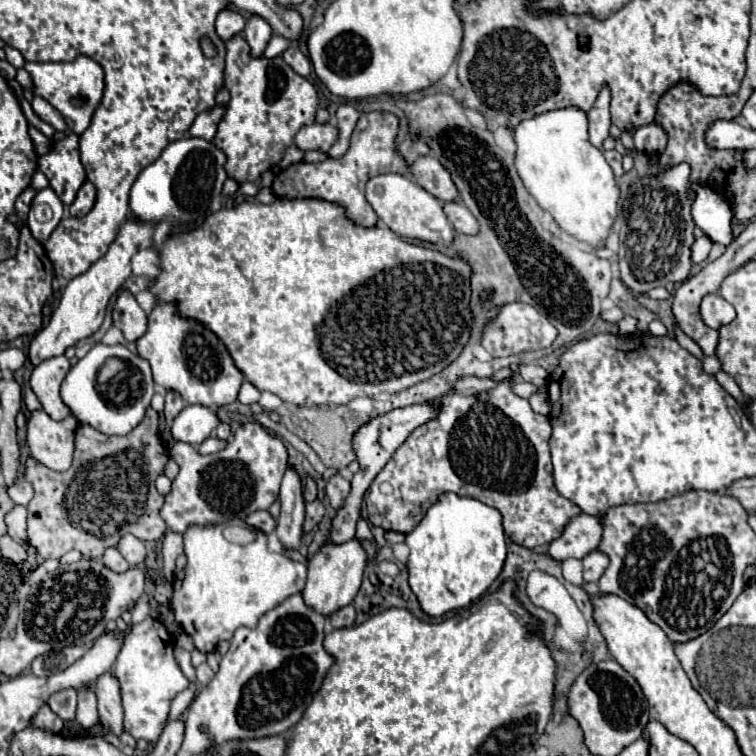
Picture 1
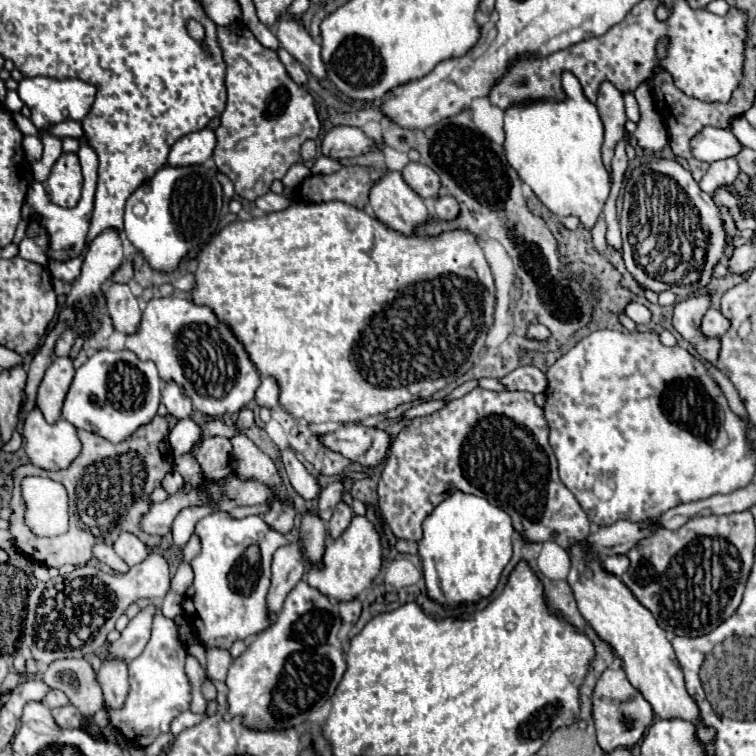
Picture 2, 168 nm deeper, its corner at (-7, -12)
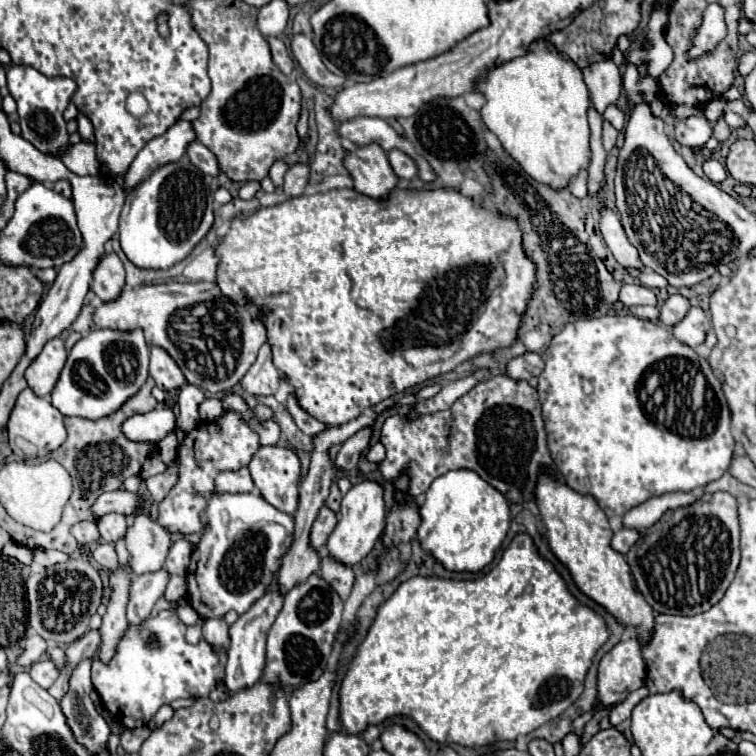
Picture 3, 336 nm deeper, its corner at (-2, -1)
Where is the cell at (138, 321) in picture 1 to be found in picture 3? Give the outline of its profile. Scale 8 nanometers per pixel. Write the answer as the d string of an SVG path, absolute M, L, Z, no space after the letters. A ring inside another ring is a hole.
M113 251L105 253L93 271L93 287L91 287L93 293L101 301L113 301L115 297L119 297L123 285L125 285L125 269L121 259Z

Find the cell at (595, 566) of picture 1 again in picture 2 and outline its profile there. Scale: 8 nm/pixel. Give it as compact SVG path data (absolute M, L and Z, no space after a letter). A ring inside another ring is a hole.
M608 556L602 560L602 568L620 578L628 570L628 558L626 556Z

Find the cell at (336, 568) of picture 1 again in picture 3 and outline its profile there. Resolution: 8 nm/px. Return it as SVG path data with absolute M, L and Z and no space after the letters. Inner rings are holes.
M363 481L349 489L349 493L341 499L341 517L337 521L335 531L329 535L327 549L331 557L343 561L345 565L359 563L377 543L385 525L385 501L383 501L383 485L377 481Z

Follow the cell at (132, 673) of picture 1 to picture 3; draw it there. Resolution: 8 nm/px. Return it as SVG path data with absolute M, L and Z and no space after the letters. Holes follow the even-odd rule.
M159 611L157 617L143 621L139 627L131 625L115 651L109 663L103 663L99 657L91 659L91 681L107 711L127 729L145 727L161 705L169 705L175 699L207 697L225 681L227 653L209 645L205 639L197 645L187 643L185 623L173 611ZM149 633L157 637L159 647L147 647L145 637Z

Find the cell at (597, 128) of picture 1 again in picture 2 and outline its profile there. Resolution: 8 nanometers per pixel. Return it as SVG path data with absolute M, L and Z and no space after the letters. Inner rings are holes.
M604 82L598 92L596 108L604 122L604 144L602 144L602 160L610 170L610 160L614 156L614 146L624 138L624 100L622 92L618 92L610 82Z

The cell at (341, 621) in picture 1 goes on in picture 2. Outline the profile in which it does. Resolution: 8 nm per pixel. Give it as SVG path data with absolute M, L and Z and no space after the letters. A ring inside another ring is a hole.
M358 600L340 604L340 618L342 618L342 622L346 622L346 624L356 624L358 618L360 618L360 612L362 612L362 604L360 604Z

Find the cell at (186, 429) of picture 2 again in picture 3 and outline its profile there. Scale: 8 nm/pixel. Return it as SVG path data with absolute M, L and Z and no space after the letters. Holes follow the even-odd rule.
M155 407L149 413L137 413L125 419L121 429L129 441L147 441L155 445L175 429L175 415L167 407Z

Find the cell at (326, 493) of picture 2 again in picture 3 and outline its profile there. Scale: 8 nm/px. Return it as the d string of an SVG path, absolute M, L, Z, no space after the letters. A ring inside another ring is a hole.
M365 427L361 431L357 431L353 437L349 437L343 445L341 445L341 451L335 459L335 467L341 467L345 471L357 467L357 461L359 457L363 455L363 451L369 447L369 441L371 441L371 433L373 433L373 427Z

